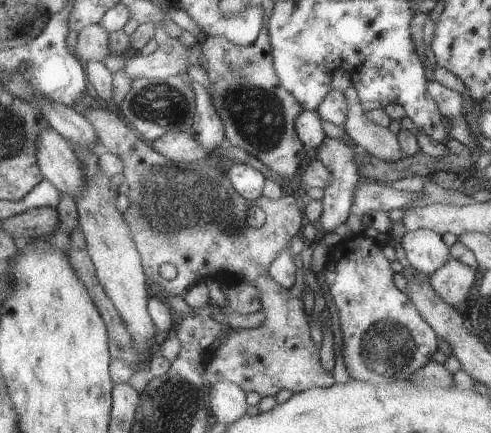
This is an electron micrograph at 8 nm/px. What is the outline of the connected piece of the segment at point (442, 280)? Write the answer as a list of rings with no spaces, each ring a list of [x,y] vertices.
[[[450,259],[442,268],[432,273],[430,283],[434,293],[444,303],[462,313],[470,298],[475,272],[475,267]]]

